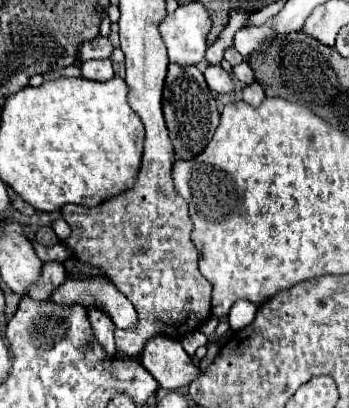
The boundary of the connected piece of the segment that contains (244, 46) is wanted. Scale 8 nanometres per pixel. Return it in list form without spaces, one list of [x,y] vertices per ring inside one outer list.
[[[270,20],[260,26],[260,28],[242,28],[234,34],[234,48],[242,54],[242,56],[248,56],[250,50],[256,48],[256,44],[260,42],[260,38],[264,38],[266,34],[266,28],[270,26]]]

